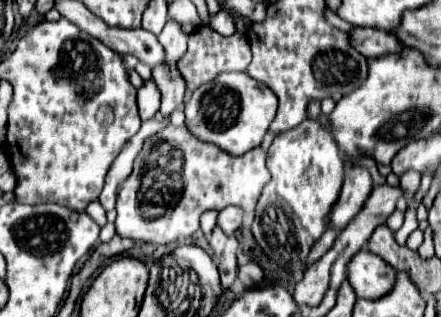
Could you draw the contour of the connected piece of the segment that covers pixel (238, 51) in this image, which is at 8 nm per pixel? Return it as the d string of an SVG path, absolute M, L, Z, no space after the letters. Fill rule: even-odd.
M201 26L189 36L189 48L187 48L185 56L179 60L179 70L181 70L183 78L187 80L187 90L193 92L203 82L209 82L211 78L215 78L221 72L231 72L231 70L245 72L249 62L251 62L251 48L249 48L249 42L241 38L241 34L225 38L225 36L217 34L215 30Z

